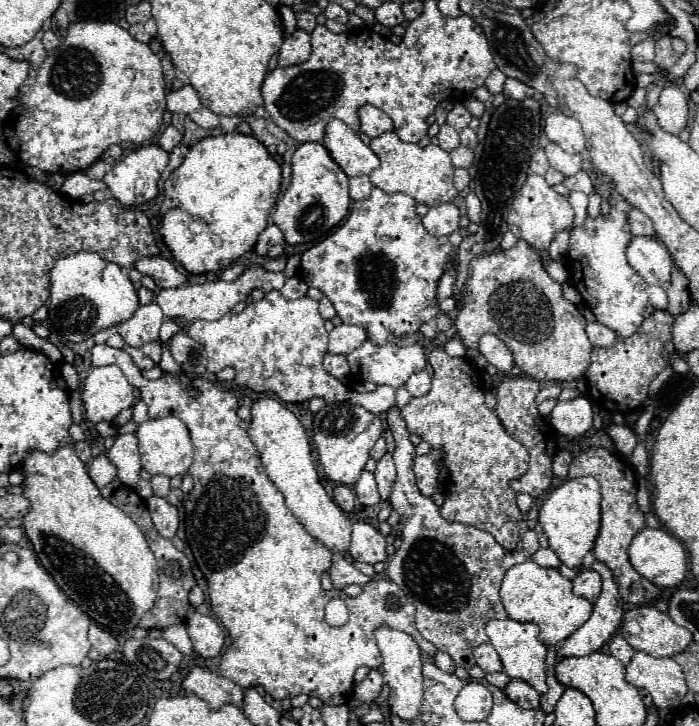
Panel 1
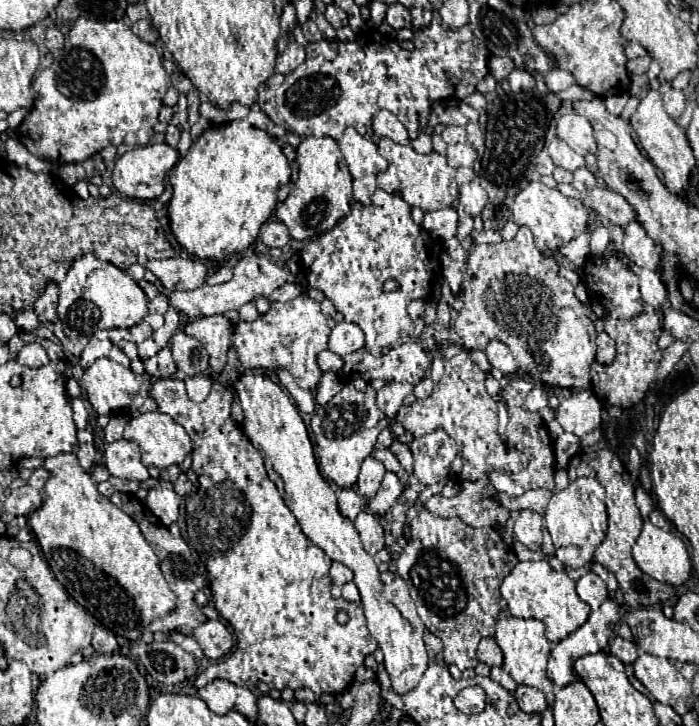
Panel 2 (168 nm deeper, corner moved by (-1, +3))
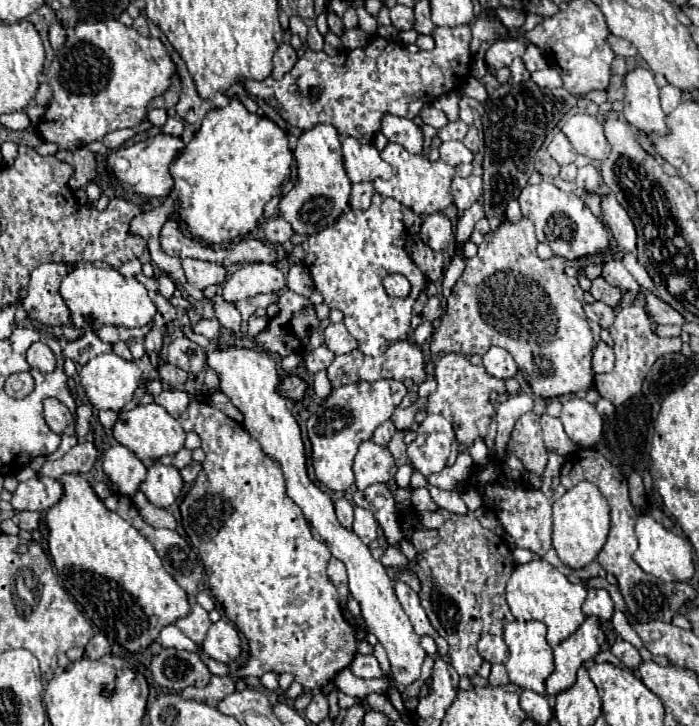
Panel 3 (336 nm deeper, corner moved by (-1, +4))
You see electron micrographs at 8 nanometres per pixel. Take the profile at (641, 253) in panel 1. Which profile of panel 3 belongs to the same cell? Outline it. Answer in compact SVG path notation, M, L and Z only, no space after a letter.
M610 193L610 195L602 197L602 209L604 209L604 219L606 219L616 243L636 255L636 229L634 229L632 219L624 211L624 207Z

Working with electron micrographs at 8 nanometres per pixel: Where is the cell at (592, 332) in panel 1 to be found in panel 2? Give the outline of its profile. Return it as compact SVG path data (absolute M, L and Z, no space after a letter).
M600 332L596 336L596 362L598 364L610 364L616 356L616 350L614 350L614 340L608 338L604 332Z

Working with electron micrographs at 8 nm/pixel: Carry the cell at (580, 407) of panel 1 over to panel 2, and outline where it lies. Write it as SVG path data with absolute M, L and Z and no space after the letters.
M576 390L560 402L556 420L566 432L586 436L600 426L600 404L590 390Z

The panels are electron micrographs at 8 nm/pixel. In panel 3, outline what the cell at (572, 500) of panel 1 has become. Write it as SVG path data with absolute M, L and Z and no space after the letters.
M580 481L576 487L568 489L562 497L554 499L552 511L554 511L552 541L560 561L572 569L582 569L584 565L592 563L600 553L602 545L606 543L610 529L610 509L600 489L590 481Z

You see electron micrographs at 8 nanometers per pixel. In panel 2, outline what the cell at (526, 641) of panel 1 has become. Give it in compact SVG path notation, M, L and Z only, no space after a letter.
M506 618L496 624L496 644L504 654L504 670L518 684L532 686L544 692L548 706L552 706L555 697L554 684L546 676L546 662L550 656L550 642L544 636L544 624L540 620L524 620L524 618Z

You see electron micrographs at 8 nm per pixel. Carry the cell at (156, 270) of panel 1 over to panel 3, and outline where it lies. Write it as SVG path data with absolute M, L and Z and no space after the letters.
M182 259L182 269L186 279L196 289L206 289L208 285L218 285L226 279L226 269L218 263L198 261L198 259Z

